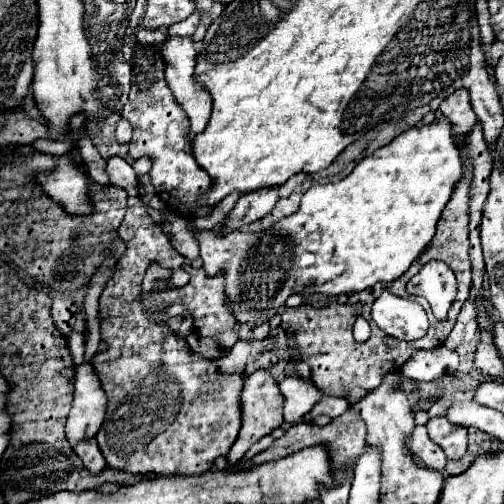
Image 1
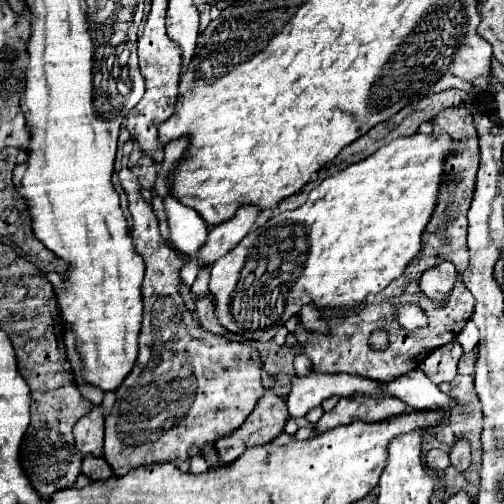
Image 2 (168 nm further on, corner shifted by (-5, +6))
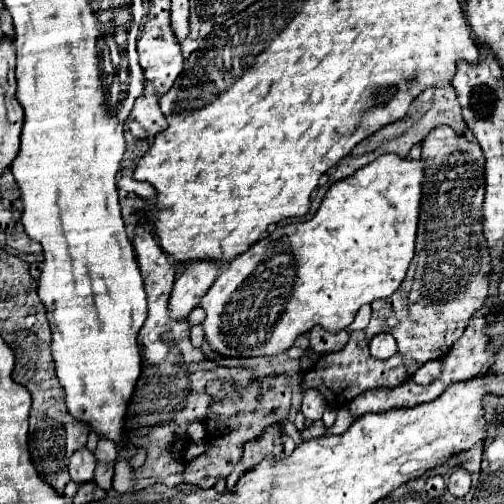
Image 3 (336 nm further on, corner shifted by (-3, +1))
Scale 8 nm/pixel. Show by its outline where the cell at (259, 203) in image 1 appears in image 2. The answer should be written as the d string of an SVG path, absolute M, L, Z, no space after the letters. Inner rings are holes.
M244 205L242 209L238 209L236 217L232 217L230 221L216 225L210 229L206 243L200 247L198 251L198 265L200 267L210 267L214 261L218 261L224 253L232 251L254 227L258 215L262 211L258 207L252 205Z

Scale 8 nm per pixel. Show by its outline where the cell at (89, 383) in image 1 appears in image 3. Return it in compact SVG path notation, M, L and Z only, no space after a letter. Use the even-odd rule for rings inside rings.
M80 448L76 450L76 454L70 458L70 476L76 484L82 482L90 482L94 478L94 468L96 468L96 458L94 452L90 452L88 448Z

